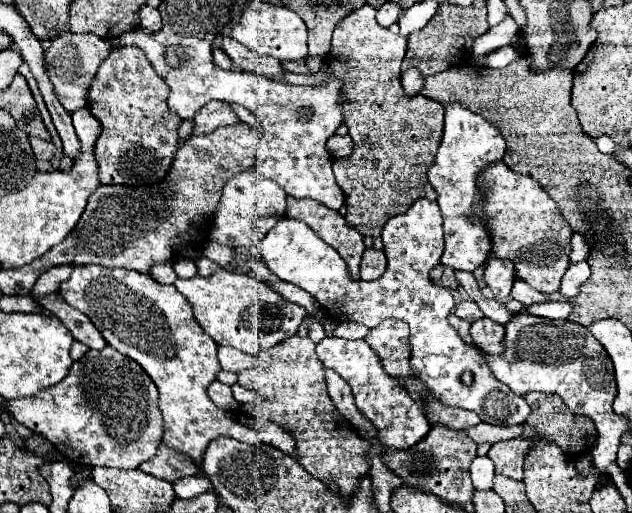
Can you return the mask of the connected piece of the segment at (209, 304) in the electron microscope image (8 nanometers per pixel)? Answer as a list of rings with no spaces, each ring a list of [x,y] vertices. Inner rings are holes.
[[[218,270],[216,274],[206,278],[178,278],[174,286],[186,296],[192,306],[194,318],[218,346],[232,346],[254,356],[294,336],[300,322],[308,316],[302,306],[284,300],[266,282],[260,282],[258,278],[252,278],[248,274]]]

